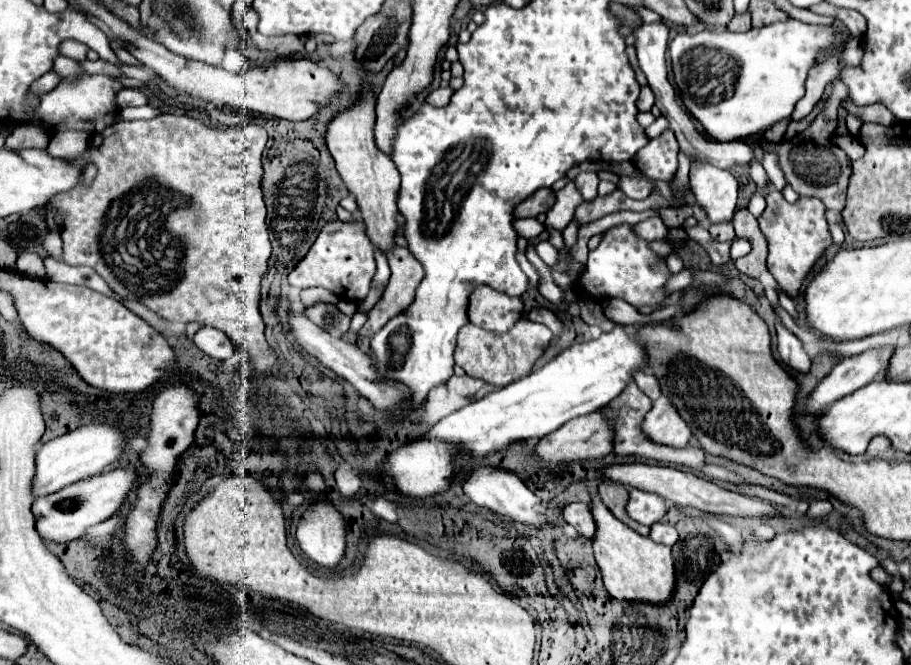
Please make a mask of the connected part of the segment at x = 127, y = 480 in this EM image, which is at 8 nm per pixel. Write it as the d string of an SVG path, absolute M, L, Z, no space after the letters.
M112 469L108 473L100 473L88 479L82 479L70 487L64 487L52 495L38 497L34 501L34 515L36 515L36 527L42 539L56 541L56 543L68 543L74 539L80 539L88 527L106 521L114 515L126 501L128 493L136 487L136 471L132 469Z

